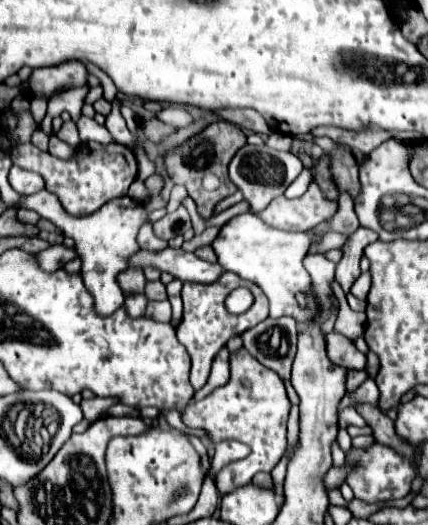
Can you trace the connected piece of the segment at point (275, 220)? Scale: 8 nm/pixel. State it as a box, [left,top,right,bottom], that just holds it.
[259,183,337,231]

